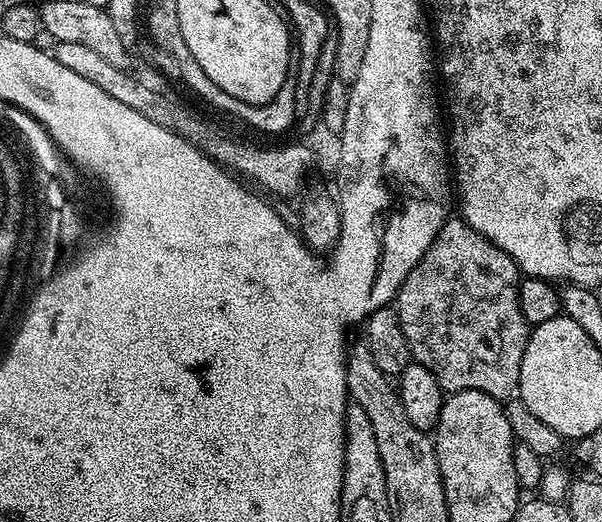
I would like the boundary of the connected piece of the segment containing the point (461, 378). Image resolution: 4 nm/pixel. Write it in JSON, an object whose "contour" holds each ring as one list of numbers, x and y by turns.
{"contour":[[461,217,448,218,441,225,433,245,429,245,423,259,417,261,409,277,405,277,393,300,395,312,401,317,401,329,405,329,412,360,437,377,444,393,480,391,507,401,518,392,521,357,525,357,529,334,529,325,519,304,520,278,520,269,509,253,494,247]]}

